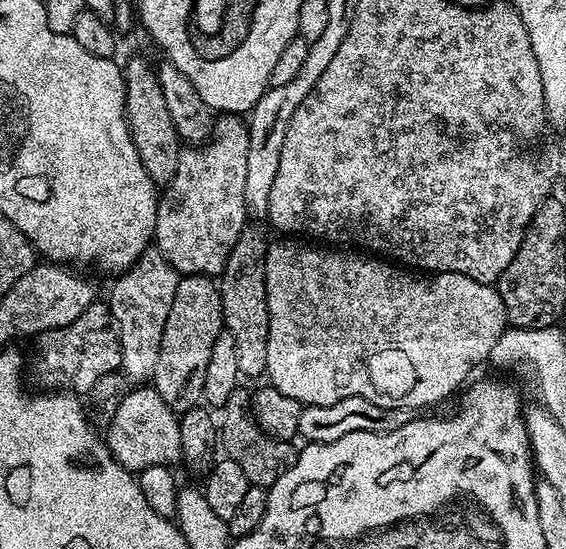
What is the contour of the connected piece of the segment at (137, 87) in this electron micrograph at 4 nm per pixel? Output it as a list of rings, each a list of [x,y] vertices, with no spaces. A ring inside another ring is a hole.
[[[132,57],[123,62],[124,74],[124,118],[128,121],[128,130],[134,139],[134,147],[138,147],[138,155],[142,159],[142,167],[146,167],[146,175],[157,187],[167,185],[178,171],[178,159],[182,142],[174,127],[174,119],[170,119],[170,110],[166,107],[166,95],[162,95],[160,79],[155,68],[148,66],[144,57]]]

